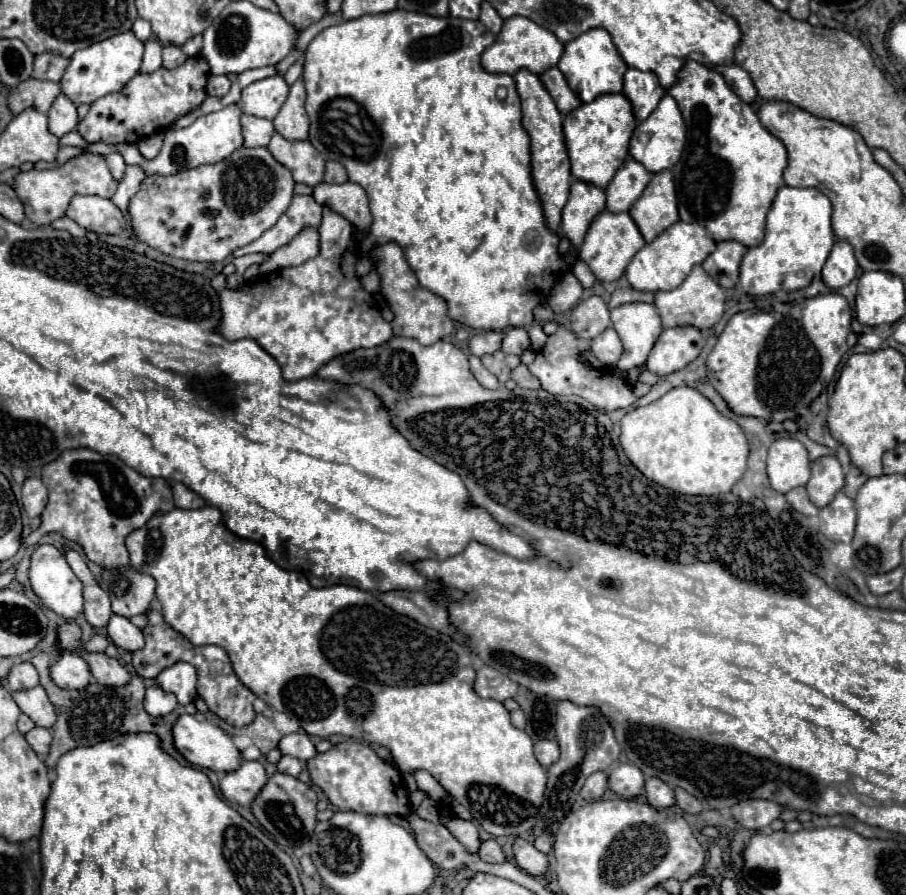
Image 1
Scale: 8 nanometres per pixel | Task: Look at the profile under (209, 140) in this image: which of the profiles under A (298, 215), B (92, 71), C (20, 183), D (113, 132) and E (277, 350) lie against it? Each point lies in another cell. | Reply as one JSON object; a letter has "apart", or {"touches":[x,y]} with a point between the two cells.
{"A":"apart","B":"apart","C":{"touches":[93,153]},"D":{"touches":[105,143]},"E":"apart"}

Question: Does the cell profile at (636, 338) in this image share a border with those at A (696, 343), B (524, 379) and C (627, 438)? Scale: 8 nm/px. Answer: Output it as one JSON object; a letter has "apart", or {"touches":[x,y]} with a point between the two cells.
{"A":{"touches":[653,345]},"B":"apart","C":"apart"}

